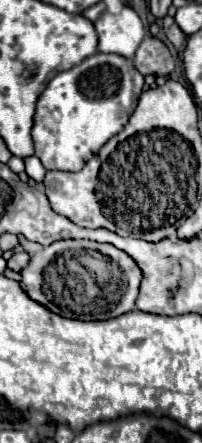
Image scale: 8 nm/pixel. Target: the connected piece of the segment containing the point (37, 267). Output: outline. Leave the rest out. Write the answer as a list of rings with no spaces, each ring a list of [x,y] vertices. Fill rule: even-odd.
[[[105,244],[105,254],[99,254],[97,258],[91,258],[89,250],[85,258],[77,256],[77,260],[75,256],[65,256],[59,262],[55,256],[59,256],[59,252],[41,250],[21,272],[21,286],[33,300],[47,306],[55,314],[77,320],[109,320],[135,310],[135,300],[141,284],[141,268],[137,268],[135,260],[129,254],[121,252],[113,244]]]

